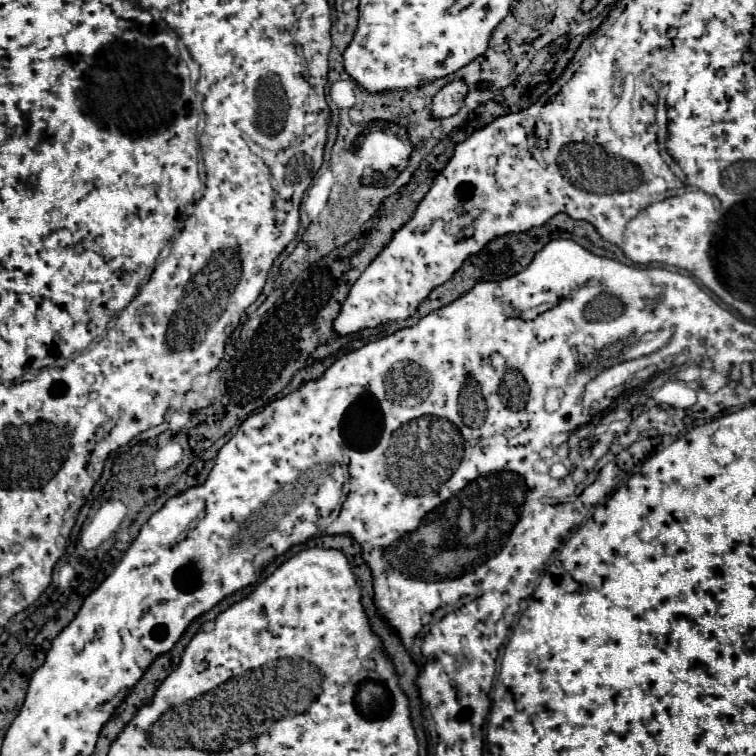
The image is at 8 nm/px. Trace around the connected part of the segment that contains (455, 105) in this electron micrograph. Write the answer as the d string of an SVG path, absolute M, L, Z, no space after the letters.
M455 80L451 84L447 84L443 90L439 90L433 96L433 104L431 104L431 116L433 118L449 118L453 114L459 112L459 108L463 106L463 100L467 96L467 86L461 80Z

